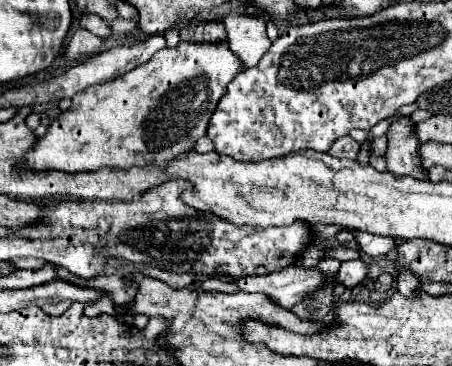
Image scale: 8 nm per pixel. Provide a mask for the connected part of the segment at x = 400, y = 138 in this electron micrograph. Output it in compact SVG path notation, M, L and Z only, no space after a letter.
M400 116L390 122L386 132L388 148L386 148L386 166L396 176L414 176L428 178L418 166L418 144L416 134L412 134L414 120L410 116Z

